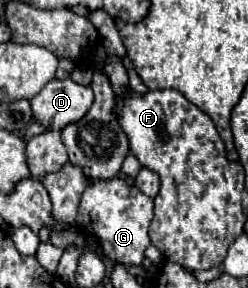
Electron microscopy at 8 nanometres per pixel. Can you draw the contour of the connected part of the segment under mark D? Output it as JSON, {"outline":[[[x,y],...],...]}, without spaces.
{"outline":[[[50,80],[40,94],[36,94],[32,104],[34,120],[48,130],[62,130],[64,126],[78,122],[86,116],[94,102],[90,88],[76,84],[74,80]]]}

